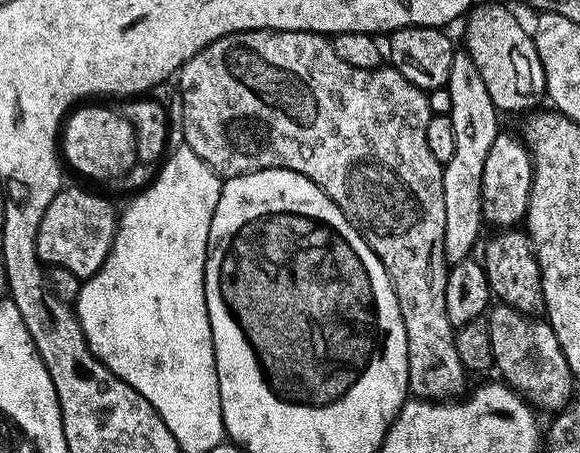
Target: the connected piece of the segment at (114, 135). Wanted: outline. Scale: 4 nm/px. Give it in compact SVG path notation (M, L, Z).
M90 104L79 105L65 119L64 133L60 138L61 153L68 166L70 161L71 168L79 170L86 178L117 180L138 161L132 124L128 124L128 120L124 120L117 109L109 110L106 106L86 105Z

